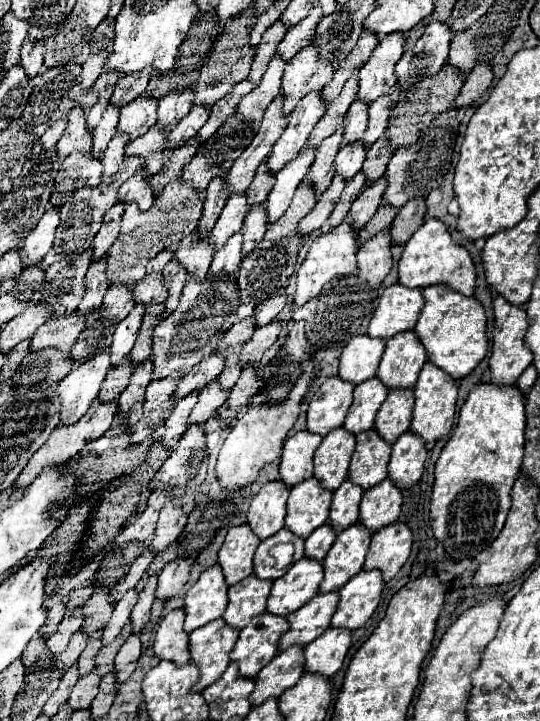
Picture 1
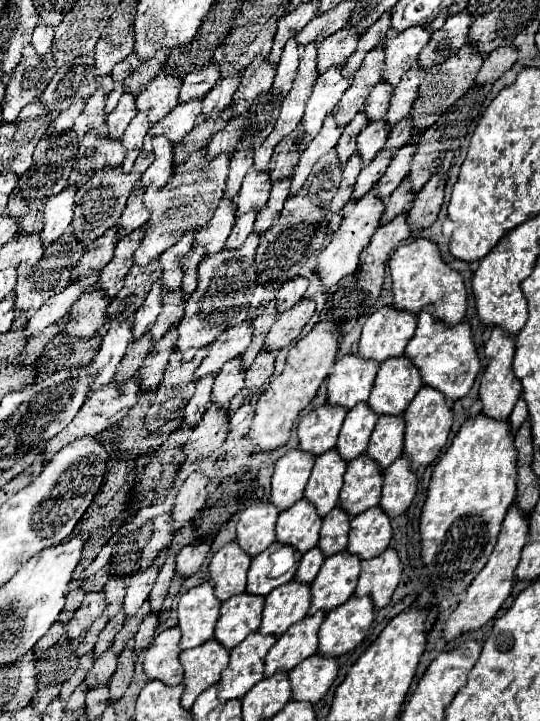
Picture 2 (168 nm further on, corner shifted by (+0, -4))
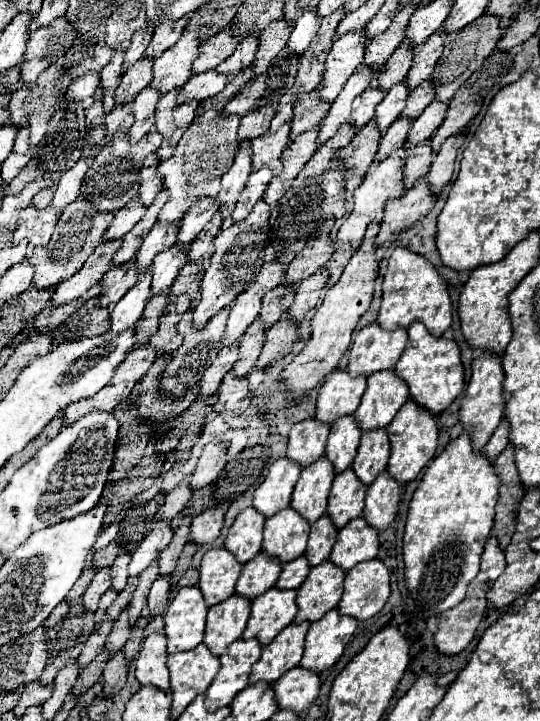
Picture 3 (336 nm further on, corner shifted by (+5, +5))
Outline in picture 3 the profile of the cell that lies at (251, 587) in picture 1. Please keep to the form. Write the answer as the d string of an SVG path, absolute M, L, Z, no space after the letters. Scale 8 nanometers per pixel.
M236 594L208 610L204 644L212 650L214 656L222 656L222 652L242 636L248 616L250 600Z

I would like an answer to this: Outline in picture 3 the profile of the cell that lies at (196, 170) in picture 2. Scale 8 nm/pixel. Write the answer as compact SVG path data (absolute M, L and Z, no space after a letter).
M206 110L194 118L192 126L184 132L182 140L178 142L172 158L160 162L158 170L164 176L164 188L170 192L170 200L162 208L158 220L162 222L176 222L184 216L188 206L196 198L216 196L220 192L222 174L228 172L232 166L236 150L238 150L238 116L224 116L224 110Z

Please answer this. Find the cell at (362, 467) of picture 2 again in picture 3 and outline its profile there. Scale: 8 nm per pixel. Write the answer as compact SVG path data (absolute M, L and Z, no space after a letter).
M348 468L334 478L334 486L332 486L332 492L328 498L326 514L332 520L332 524L340 530L350 520L362 516L364 498L366 498L366 488L356 478L356 474Z

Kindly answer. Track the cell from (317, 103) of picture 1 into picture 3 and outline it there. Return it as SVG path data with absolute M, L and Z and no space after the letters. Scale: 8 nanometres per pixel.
M360 28L340 36L334 42L326 60L326 72L324 72L322 84L318 88L318 92L322 94L322 100L332 102L340 94L348 78L364 62L364 50L368 44L364 36L366 36L366 30Z

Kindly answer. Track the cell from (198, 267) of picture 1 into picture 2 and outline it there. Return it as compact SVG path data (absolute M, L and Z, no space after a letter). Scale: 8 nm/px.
M221 199L211 221L195 233L195 247L203 247L205 257L217 255L217 251L225 247L225 239L229 237L233 225L235 225L233 203L225 203L225 199Z

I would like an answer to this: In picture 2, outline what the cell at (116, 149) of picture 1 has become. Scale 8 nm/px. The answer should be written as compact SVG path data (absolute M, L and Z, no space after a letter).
M135 115L135 117L133 117L133 121L127 125L125 135L121 137L121 145L123 145L123 147L125 147L125 151L127 151L125 161L123 161L123 165L121 165L123 173L127 173L127 171L133 167L133 163L135 163L137 155L141 153L143 139L145 139L145 135L147 135L147 129L149 129L147 115Z

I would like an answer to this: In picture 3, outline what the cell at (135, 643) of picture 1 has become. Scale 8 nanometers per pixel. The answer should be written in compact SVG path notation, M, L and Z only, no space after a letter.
M158 576L150 588L150 596L148 596L148 608L152 612L152 616L162 614L166 604L168 604L168 594L170 594L172 582L170 576Z

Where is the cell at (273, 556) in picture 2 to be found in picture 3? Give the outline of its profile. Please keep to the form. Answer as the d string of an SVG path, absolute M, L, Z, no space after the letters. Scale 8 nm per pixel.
M256 554L250 562L242 566L242 574L236 582L236 594L248 600L258 598L276 584L280 570L282 570L280 562L268 562L268 558Z

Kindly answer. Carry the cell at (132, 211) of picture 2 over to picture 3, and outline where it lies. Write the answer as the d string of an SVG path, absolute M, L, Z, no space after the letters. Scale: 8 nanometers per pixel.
M150 154L146 160L144 160L144 166L140 170L140 176L142 176L142 186L140 186L140 198L144 200L146 206L152 204L154 196L162 190L162 176L156 172L156 166L158 166L158 156L156 154Z

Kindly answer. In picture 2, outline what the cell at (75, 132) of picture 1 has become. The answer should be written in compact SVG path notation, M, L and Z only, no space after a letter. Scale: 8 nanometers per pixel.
M99 89L91 97L87 97L85 107L73 125L73 133L77 137L83 137L89 131L97 131L99 137L107 135L105 133L105 111L103 111L105 99L107 99L107 95L103 93L103 89Z

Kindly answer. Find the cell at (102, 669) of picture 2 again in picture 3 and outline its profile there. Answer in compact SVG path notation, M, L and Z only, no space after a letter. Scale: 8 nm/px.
M124 610L124 612L118 616L118 620L114 622L114 628L112 628L112 632L110 632L108 640L106 640L106 648L110 650L110 654L116 654L116 652L126 644L126 640L130 638L130 630L132 630L130 616L128 616L128 612Z

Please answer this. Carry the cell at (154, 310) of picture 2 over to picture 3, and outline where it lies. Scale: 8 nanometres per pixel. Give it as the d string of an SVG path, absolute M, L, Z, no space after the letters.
M172 246L164 252L160 252L154 258L154 274L152 274L152 294L158 294L160 290L168 290L172 282L176 280L182 266L190 262L188 250L180 246Z

